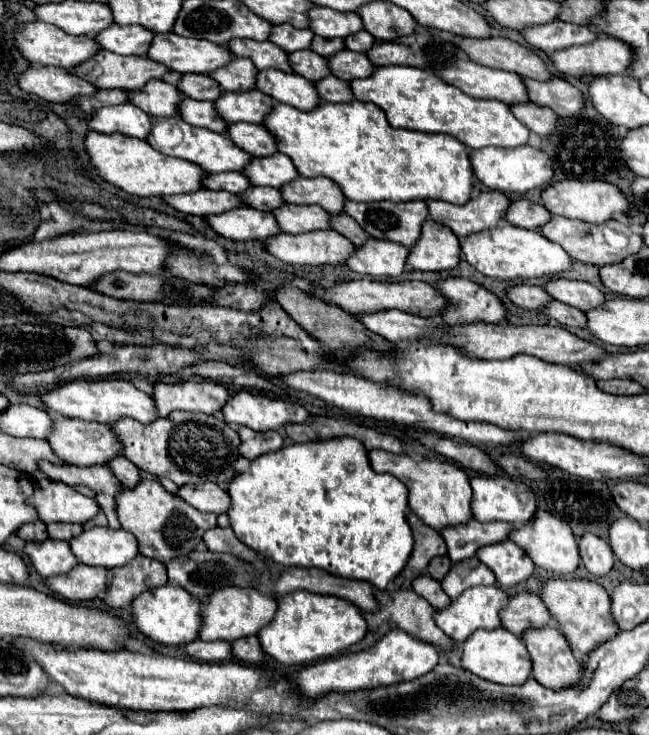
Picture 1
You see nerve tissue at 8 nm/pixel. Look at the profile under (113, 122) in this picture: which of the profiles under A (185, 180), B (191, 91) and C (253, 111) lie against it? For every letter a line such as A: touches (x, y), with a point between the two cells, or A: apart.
A: touches (118, 133)
B: apart
C: apart

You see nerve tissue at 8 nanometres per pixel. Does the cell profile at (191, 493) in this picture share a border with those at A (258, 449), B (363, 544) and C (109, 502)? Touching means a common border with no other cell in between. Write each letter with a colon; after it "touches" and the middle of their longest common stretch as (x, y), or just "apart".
A: apart
B: touches (230, 500)
C: apart

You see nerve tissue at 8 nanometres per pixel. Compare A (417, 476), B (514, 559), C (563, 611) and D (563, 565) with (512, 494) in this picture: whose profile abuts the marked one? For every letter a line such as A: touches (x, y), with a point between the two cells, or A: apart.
A: touches (471, 499)
B: apart
C: apart
D: touches (528, 522)

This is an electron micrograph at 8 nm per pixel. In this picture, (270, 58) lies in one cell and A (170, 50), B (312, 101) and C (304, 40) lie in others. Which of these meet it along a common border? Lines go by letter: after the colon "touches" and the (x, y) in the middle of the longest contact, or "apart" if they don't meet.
A: touches (230, 50)
B: touches (277, 69)
C: touches (279, 46)

